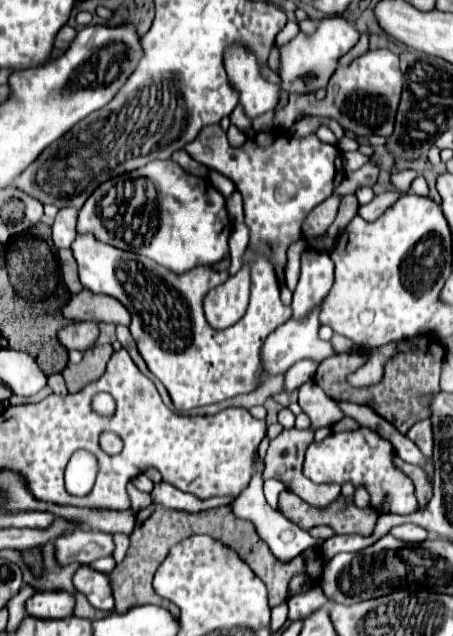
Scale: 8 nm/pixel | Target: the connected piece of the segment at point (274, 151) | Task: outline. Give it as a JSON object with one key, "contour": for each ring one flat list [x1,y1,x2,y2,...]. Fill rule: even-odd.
{"contour":[[219,125,205,127,197,139,185,147,185,151,195,161,219,171,235,183,243,195,245,223,251,231,249,247,257,253,265,253,277,265,285,265,289,245,301,239,301,223,307,213,331,197,335,187,335,159,341,157,335,145,321,143,317,135,295,139,277,133,275,143,267,149,257,147,253,139,235,149,229,145,227,135]]}

